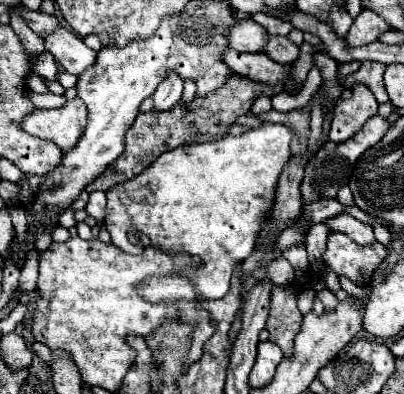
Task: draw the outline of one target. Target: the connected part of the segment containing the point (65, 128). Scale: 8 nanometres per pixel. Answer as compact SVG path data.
M70 99L58 109L36 109L22 119L22 129L40 139L56 143L60 149L76 145L82 129L86 127L88 109L84 101Z

